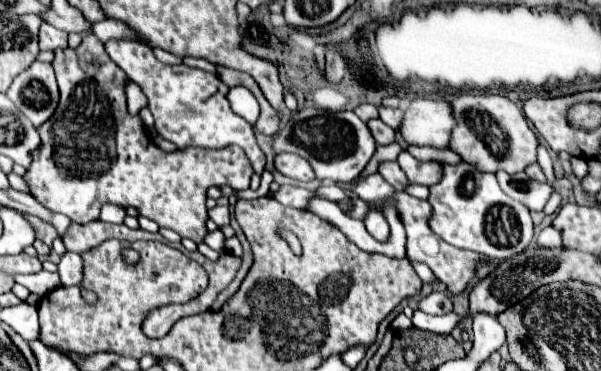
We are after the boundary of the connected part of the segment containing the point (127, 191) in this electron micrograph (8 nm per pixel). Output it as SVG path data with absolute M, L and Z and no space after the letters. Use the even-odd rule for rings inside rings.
M85 35L83 41L81 41L81 45L75 47L75 49L71 49L71 47L57 49L57 51L55 51L55 59L53 59L53 67L55 67L55 75L57 75L57 83L59 83L59 91L61 91L61 101L59 101L59 107L57 107L55 115L53 115L49 121L45 121L45 123L37 129L39 135L41 135L41 145L39 145L39 149L33 153L33 163L31 163L31 167L27 169L27 173L25 173L25 181L29 183L31 195L33 195L39 203L47 205L51 211L63 213L63 215L67 215L67 217L69 217L71 221L75 221L75 223L89 223L89 221L99 219L99 209L101 209L103 203L115 203L115 205L119 205L119 207L135 207L135 209L139 209L139 213L141 213L143 217L153 219L159 227L173 229L173 231L177 231L181 237L189 237L189 239L195 241L195 243L203 243L203 239L205 239L205 235L207 235L207 225L205 225L205 223L207 223L207 209L205 209L205 199L207 199L207 195L205 195L205 191L207 191L211 185L229 185L231 189L247 189L247 187L249 187L253 169L251 169L251 163L247 161L247 155L243 153L243 149L231 145L231 147L219 149L219 151L215 151L215 149L183 149L183 151L175 151L175 153L165 153L165 151L161 151L161 149L153 143L153 139L149 137L149 133L147 133L147 129L145 129L141 117L139 117L139 115L131 115L131 117L129 117L129 113L127 113L127 99L125 99L125 81L127 81L127 75L123 73L123 69L119 69L115 63L111 63L111 57L107 57L103 43L101 43L95 35Z

